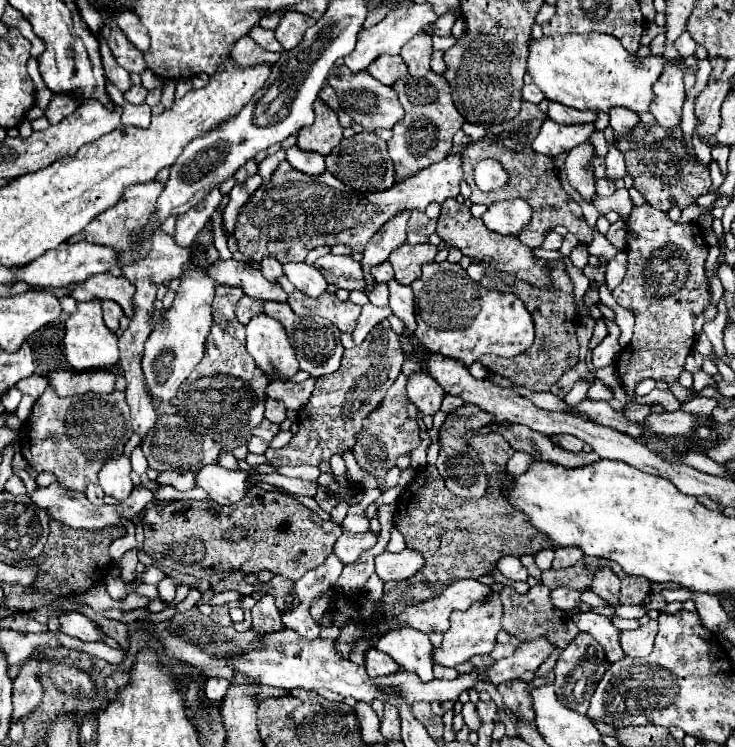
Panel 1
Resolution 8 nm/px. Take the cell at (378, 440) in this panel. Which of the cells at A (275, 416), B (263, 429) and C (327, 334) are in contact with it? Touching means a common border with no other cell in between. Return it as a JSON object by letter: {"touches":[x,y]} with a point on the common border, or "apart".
{"A":"apart","B":"apart","C":"apart"}

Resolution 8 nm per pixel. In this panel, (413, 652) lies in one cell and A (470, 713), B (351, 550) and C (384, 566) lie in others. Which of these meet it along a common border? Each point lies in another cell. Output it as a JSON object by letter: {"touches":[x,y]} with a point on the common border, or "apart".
{"A":"apart","B":"apart","C":"apart"}

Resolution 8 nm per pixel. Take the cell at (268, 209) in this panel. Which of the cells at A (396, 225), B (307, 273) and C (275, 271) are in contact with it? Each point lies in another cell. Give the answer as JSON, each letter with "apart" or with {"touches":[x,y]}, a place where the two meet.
{"A":{"touches":[383,225]},"B":{"touches":[293,261]},"C":{"touches":[273,256]}}

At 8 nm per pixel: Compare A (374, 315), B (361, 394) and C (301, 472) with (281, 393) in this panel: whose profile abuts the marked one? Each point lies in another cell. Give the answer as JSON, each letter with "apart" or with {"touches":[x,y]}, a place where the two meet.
{"A":"apart","B":{"touches":[310,396]},"C":"apart"}

